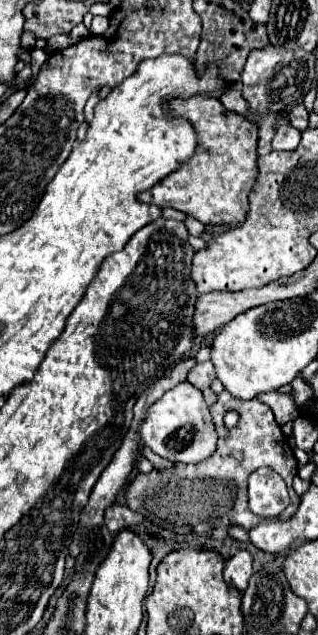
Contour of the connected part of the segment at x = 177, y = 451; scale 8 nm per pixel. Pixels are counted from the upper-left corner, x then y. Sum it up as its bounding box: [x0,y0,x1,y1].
[140,381,218,463]

